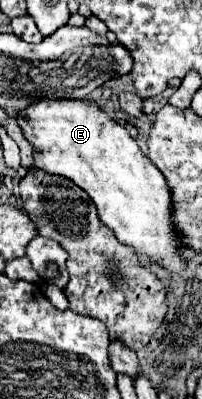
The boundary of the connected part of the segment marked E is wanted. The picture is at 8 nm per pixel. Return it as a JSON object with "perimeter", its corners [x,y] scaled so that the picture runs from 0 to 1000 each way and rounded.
{"perimeter":[[[193,251],[153,256],[114,276],[84,281],[84,311],[114,341],[163,366],[163,416],[312,441],[411,471],[441,496],[470,506],[500,556],[569,581],[569,591],[649,617],[668,632],[708,632],[757,642],[797,667],[847,682],[896,682],[916,657],[886,642],[886,591],[847,561],[847,481],[807,436],[748,411],[728,391],[688,376],[678,356],[639,341],[639,331],[540,296],[470,256],[431,251]]]}

